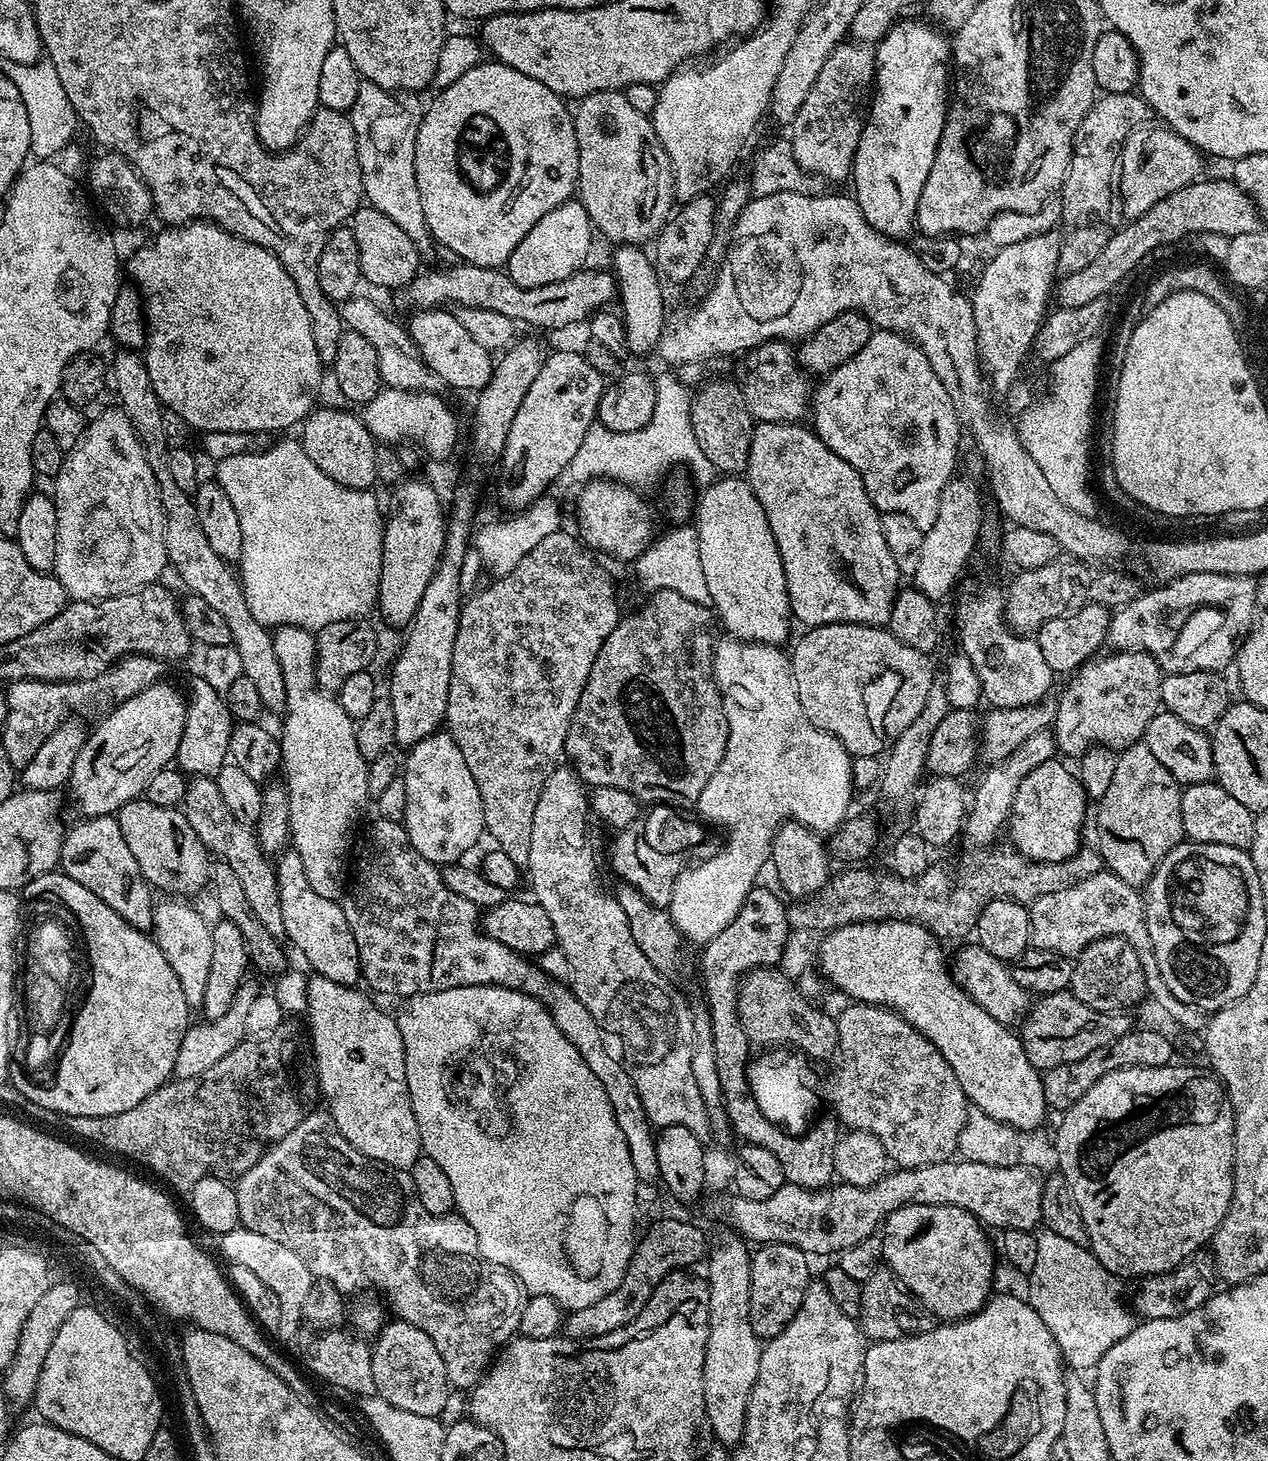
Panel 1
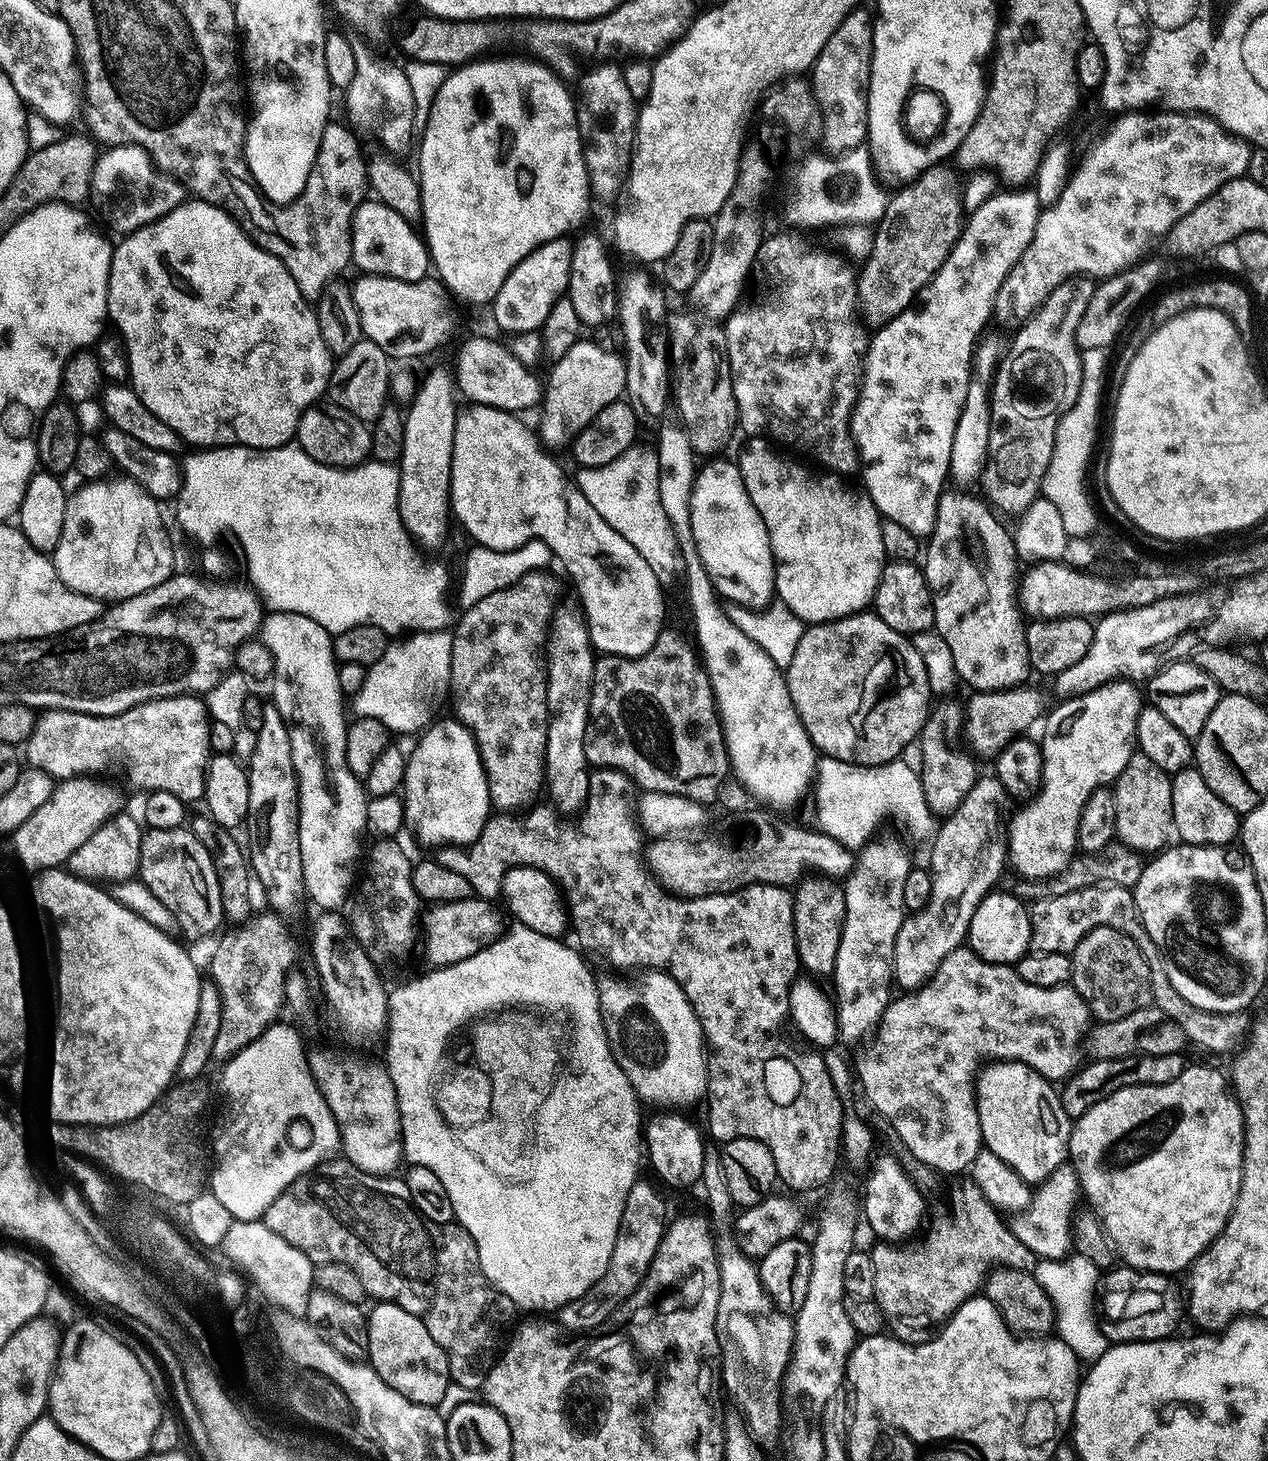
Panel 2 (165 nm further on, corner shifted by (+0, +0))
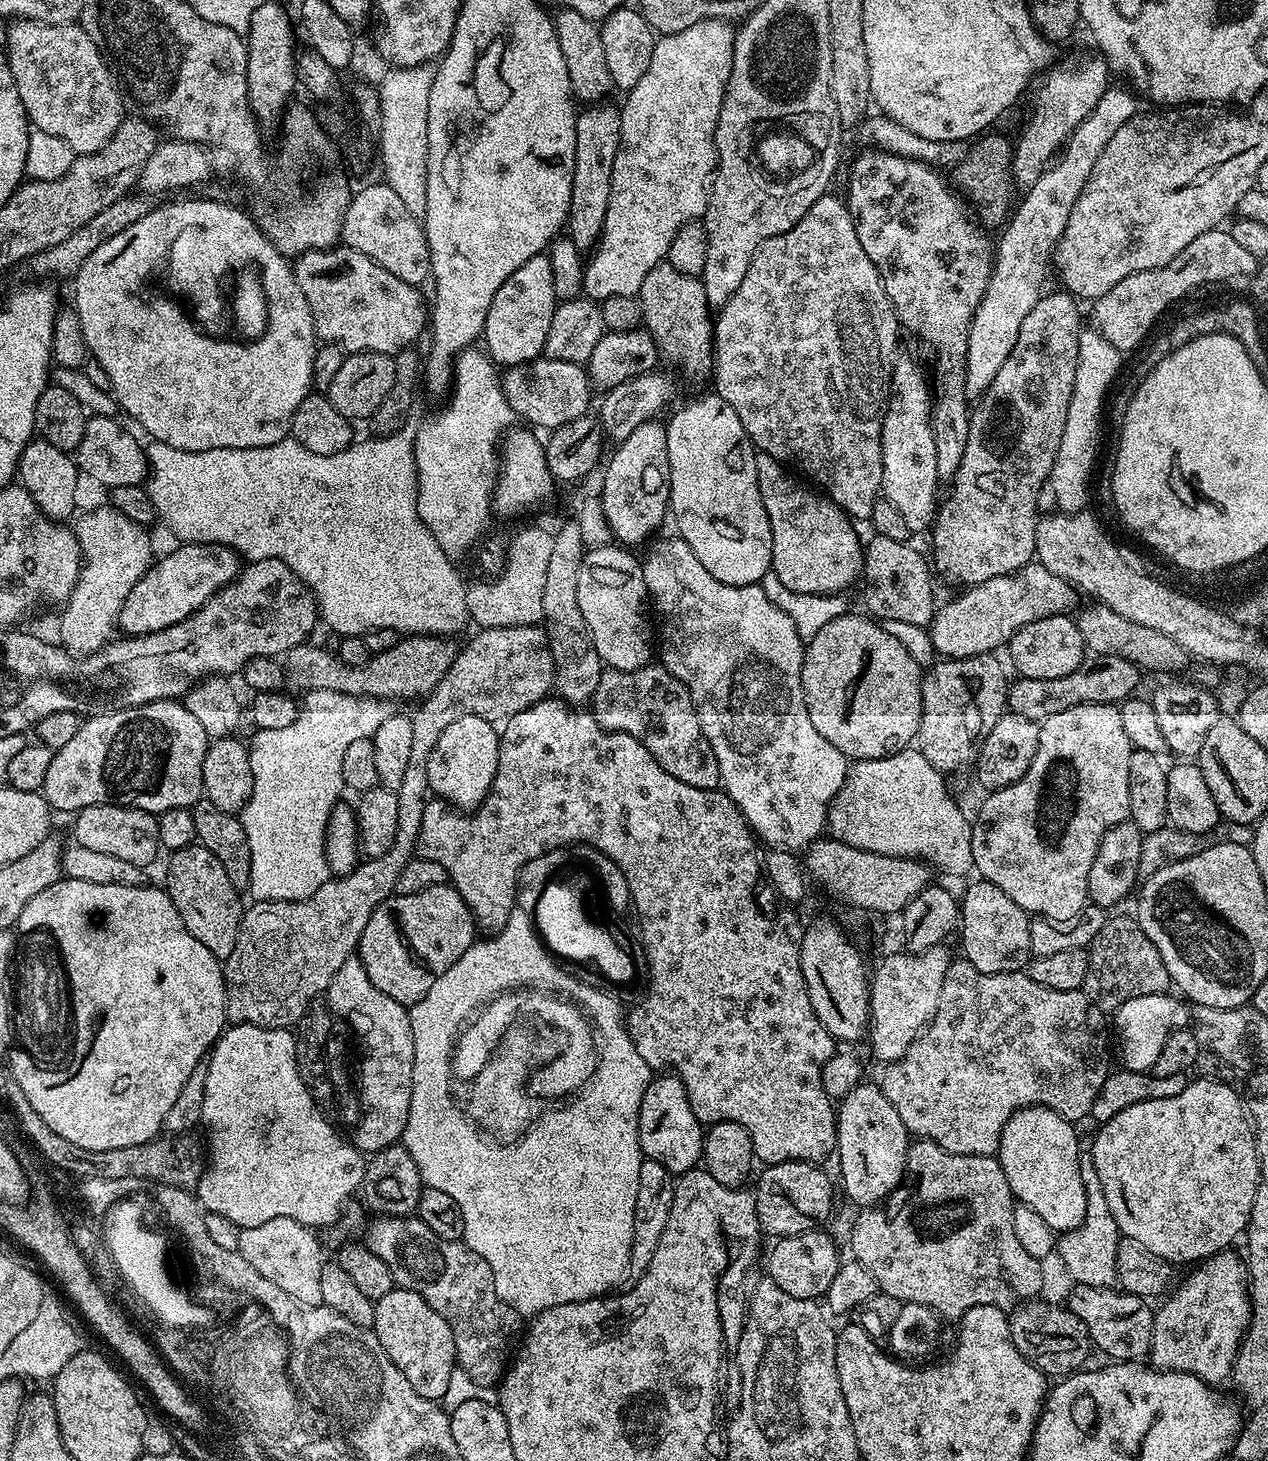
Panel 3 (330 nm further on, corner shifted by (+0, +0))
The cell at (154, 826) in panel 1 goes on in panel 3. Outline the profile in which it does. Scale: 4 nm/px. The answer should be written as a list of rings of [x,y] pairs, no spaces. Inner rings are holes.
[[[203,846],[183,848],[167,858],[166,891],[178,910],[184,929],[198,942],[202,942],[202,946],[206,946],[206,950],[210,950],[217,960],[227,960],[230,950],[234,950],[242,915],[237,885],[233,884],[227,870]]]

